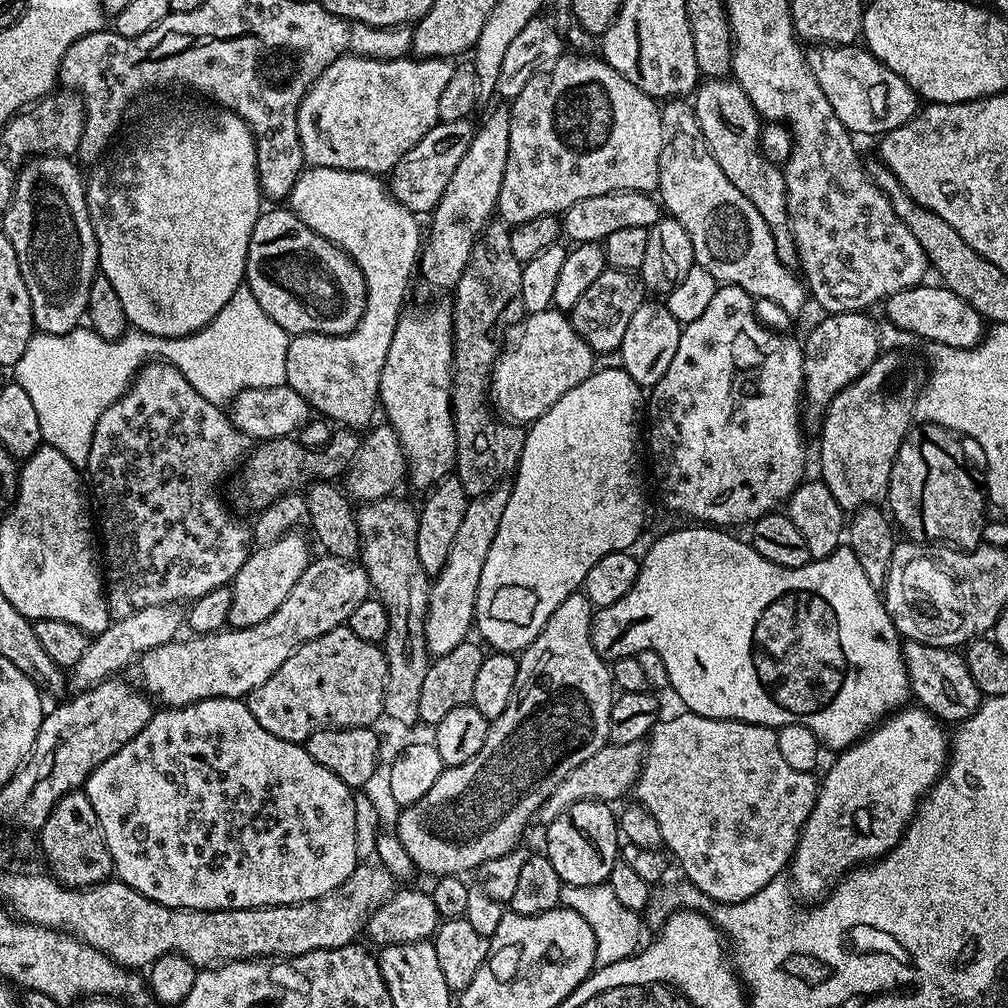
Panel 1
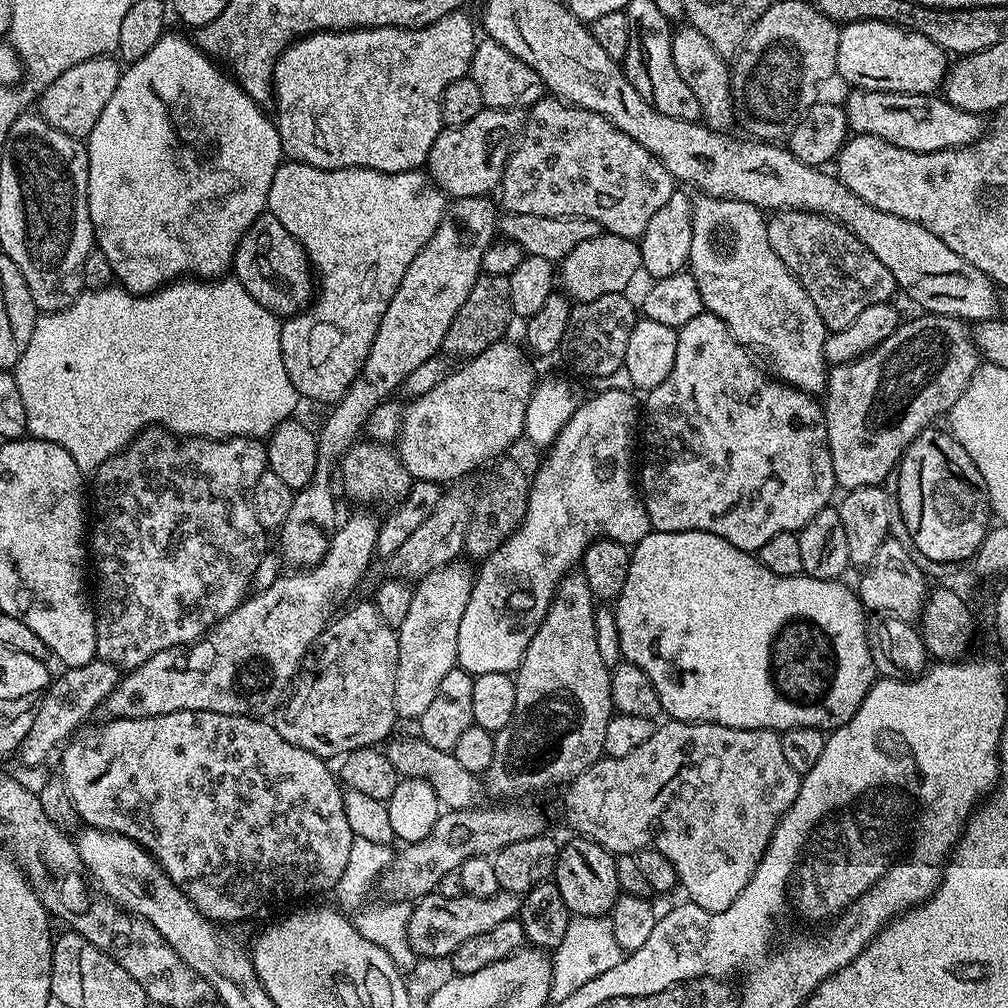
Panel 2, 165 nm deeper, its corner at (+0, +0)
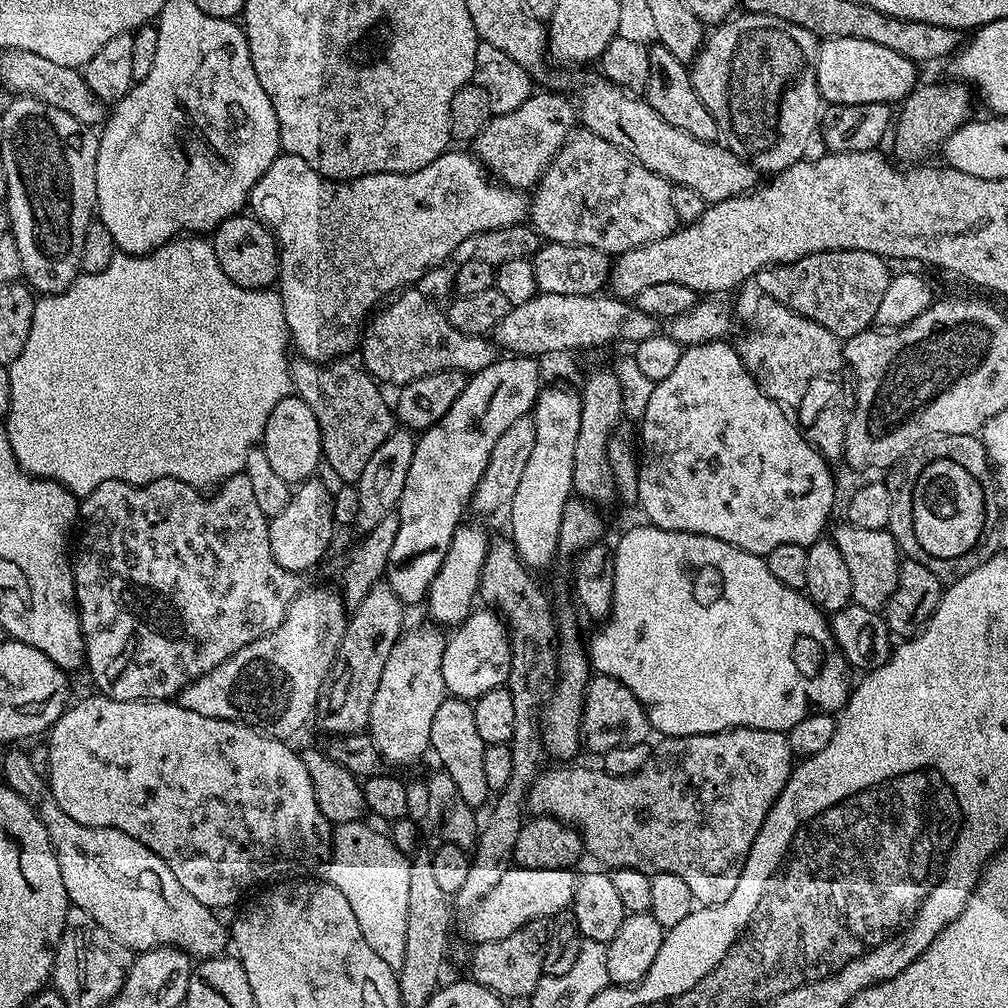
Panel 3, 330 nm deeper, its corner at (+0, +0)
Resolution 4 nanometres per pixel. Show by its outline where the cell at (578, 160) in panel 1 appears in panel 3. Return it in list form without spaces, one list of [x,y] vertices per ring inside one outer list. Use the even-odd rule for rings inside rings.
[[[576,130],[531,193],[530,224],[545,241],[553,244],[590,246],[609,254],[629,252],[644,244],[658,242],[658,238],[666,238],[676,231],[678,221],[674,214],[672,190],[673,185],[657,172],[646,170],[646,166],[618,150],[618,146],[606,142],[606,138],[587,130]]]

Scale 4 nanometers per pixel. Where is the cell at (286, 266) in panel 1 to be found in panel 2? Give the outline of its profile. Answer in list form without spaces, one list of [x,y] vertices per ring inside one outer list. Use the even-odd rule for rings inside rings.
[[[271,214],[259,216],[246,230],[236,251],[234,276],[263,308],[272,309],[280,318],[303,312],[314,299],[314,269],[308,253]]]

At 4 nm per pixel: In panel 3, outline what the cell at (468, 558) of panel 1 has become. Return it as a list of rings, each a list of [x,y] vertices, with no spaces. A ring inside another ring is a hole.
[[[435,627],[405,631],[400,641],[390,650],[390,658],[382,670],[374,702],[370,706],[367,731],[381,757],[392,764],[408,764],[430,748],[430,725],[434,713],[442,706],[446,695],[442,678],[442,654],[445,633]]]

